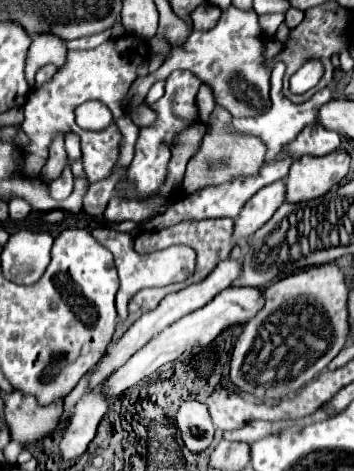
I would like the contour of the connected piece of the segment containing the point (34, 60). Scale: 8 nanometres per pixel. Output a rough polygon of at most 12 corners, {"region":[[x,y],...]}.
{"region":[[55,34],[33,38],[26,58],[25,78],[34,67],[63,66],[65,42]]}

